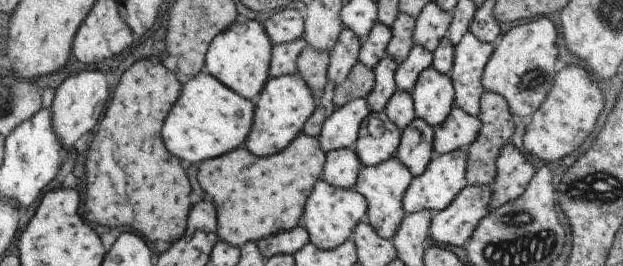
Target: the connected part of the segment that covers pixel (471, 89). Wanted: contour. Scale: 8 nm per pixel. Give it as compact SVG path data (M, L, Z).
M470 32L464 33L454 46L453 64L448 73L454 90L453 103L471 116L479 114L479 101L484 92L481 75L494 48Z

